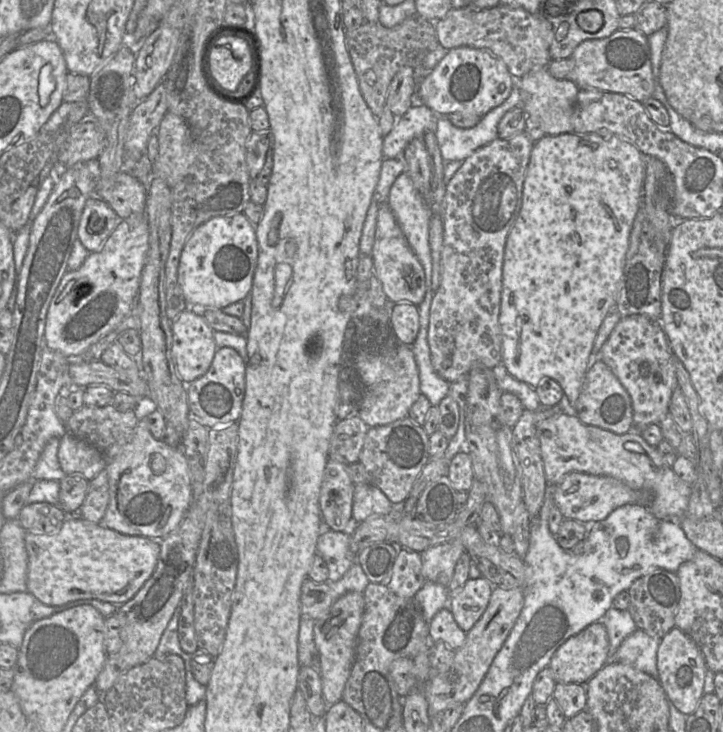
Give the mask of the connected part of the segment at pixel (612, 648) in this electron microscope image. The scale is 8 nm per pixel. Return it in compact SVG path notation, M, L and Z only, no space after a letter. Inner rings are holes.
M611 606L597 622L601 622L605 626L608 634L609 651L607 663L616 662L615 652L621 642L637 629L637 626L627 609L618 610L613 606Z

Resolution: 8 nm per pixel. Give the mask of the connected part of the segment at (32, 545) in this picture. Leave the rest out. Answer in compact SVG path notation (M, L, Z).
M82 518L64 520L61 529L54 535L26 531L25 547L28 553L28 592L49 606L61 606L81 599L98 599L122 605L131 600L151 577L160 553L159 540L122 534Z

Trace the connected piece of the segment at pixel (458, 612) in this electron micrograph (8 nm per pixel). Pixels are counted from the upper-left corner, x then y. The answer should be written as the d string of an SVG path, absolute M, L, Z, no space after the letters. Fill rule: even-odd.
M485 577L469 578L460 591L451 594L448 607L459 627L468 632L486 610L494 586Z

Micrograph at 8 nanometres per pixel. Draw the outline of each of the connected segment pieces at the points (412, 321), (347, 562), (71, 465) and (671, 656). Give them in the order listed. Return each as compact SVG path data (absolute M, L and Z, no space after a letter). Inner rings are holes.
M410 302L396 303L389 321L396 339L400 343L412 345L419 331L418 305Z
M329 530L320 534L316 553L325 561L329 577L327 581L338 581L356 561L356 555L350 549L350 535L346 532Z
M68 432L60 438L58 460L66 475L81 475L89 481L108 463L99 449Z
M673 627L660 640L657 650L659 683L668 700L686 716L695 711L704 694L706 668L704 656L696 643L679 628Z

